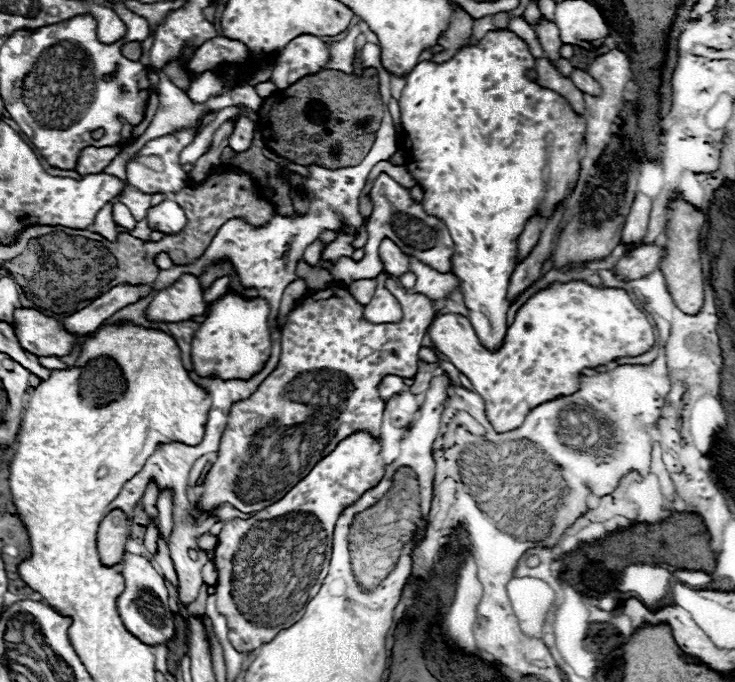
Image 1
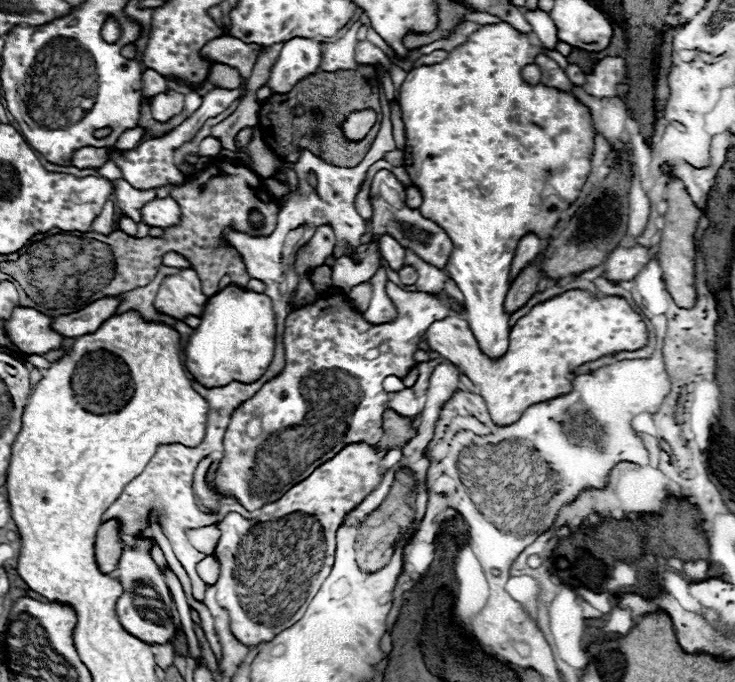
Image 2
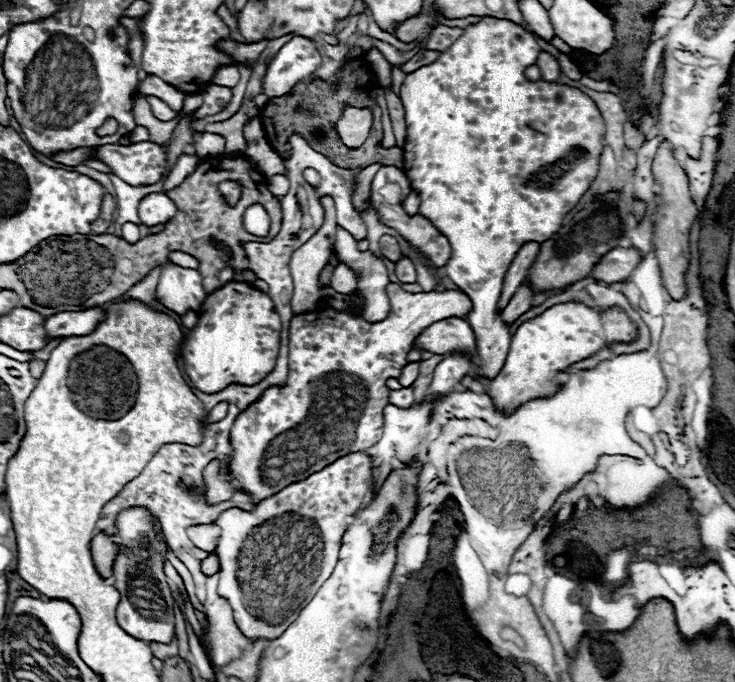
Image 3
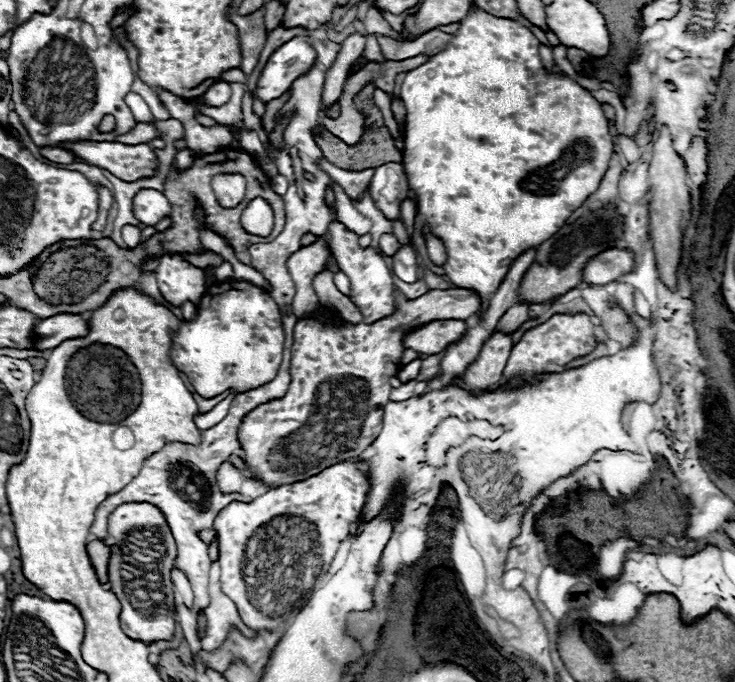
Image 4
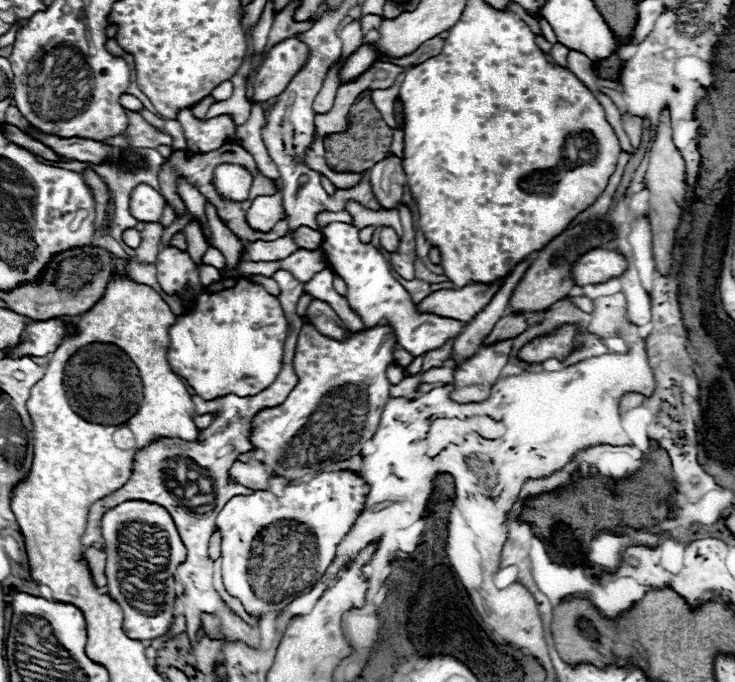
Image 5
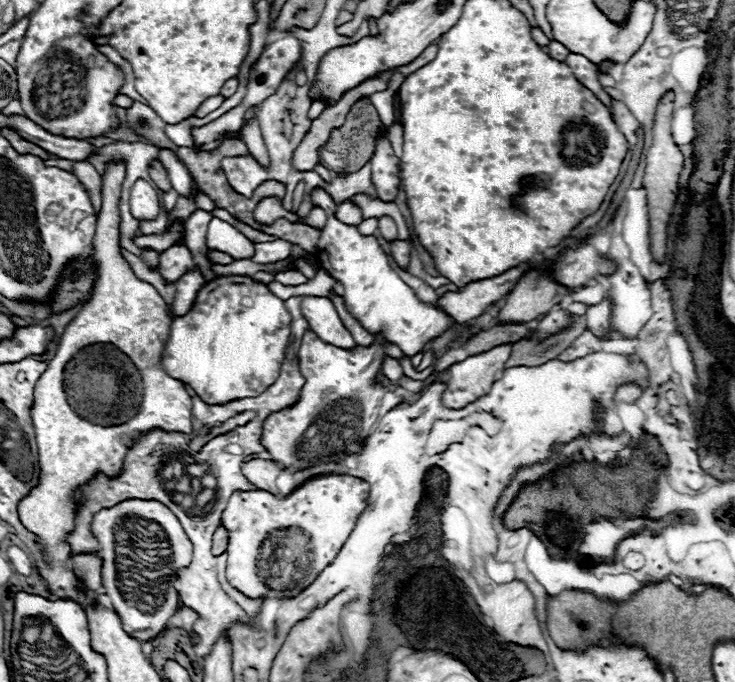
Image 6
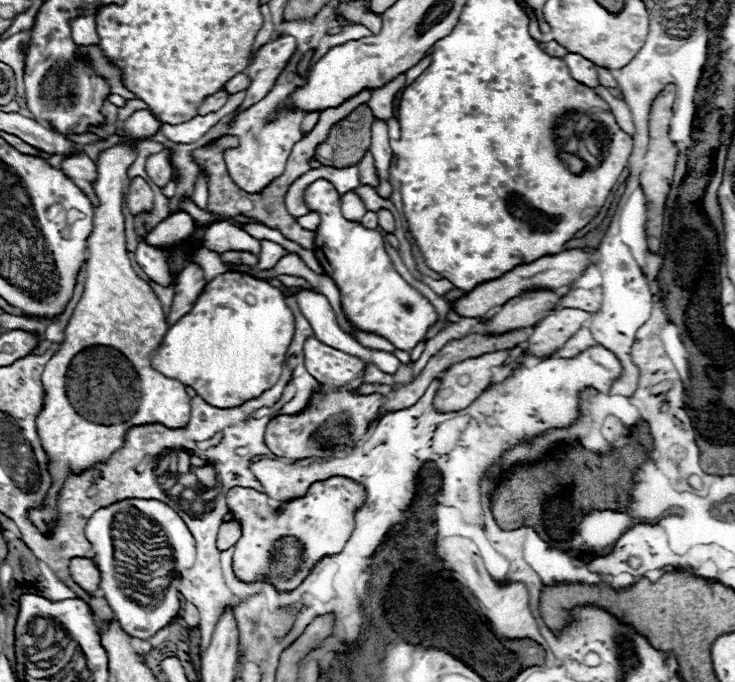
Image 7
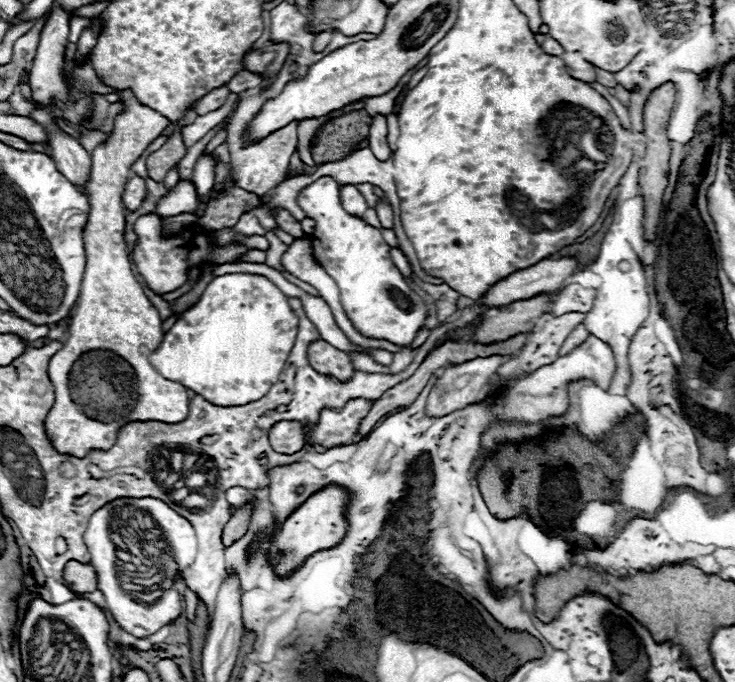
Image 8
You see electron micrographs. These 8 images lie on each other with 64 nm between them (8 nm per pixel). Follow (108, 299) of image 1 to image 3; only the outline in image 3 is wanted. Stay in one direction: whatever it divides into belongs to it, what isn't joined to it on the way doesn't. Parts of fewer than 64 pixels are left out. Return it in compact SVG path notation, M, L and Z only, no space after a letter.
M90 308L84 312L60 312L56 316L46 318L44 330L52 340L70 338L70 336L86 336L96 324L104 318L104 308Z

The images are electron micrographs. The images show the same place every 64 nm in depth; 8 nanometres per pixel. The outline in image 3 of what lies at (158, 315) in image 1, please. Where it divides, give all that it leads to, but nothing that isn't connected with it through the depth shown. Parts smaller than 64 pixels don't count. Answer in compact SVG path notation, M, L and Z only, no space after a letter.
M166 262L162 264L156 296L166 308L174 310L176 314L184 314L188 310L198 312L206 298L206 292L198 270Z

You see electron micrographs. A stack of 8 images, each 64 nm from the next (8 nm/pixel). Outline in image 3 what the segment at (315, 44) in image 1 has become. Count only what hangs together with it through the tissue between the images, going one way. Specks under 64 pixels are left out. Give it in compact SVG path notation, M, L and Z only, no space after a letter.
M294 36L270 60L262 80L262 92L268 98L284 96L294 88L296 82L308 78L318 66L320 54L312 40Z

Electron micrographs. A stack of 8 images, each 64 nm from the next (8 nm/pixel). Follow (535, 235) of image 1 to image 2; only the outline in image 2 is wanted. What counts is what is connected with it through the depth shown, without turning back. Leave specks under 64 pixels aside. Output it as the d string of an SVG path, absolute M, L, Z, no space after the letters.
M528 234L520 240L520 244L516 248L516 256L510 266L510 284L516 280L516 276L522 272L522 268L526 268L538 256L540 250L544 250L544 242L538 236Z

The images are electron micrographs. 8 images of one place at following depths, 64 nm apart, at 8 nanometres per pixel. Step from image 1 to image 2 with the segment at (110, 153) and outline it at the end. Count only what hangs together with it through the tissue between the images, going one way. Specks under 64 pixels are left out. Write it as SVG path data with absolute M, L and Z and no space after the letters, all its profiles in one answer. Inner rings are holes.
M140 126L126 130L126 132L118 138L118 142L114 144L114 148L134 148L134 146L138 144L142 132L144 132L144 128L140 128ZM84 146L76 150L72 156L72 166L76 168L98 168L104 162L108 162L104 148L94 148L94 146Z

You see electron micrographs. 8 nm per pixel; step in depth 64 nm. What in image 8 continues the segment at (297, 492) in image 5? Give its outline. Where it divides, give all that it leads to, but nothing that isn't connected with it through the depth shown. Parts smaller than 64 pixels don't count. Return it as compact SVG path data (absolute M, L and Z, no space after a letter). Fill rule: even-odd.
M232 486L232 488L226 490L226 500L228 500L232 506L242 506L244 502L252 500L252 496L250 496L250 490L240 488L240 486ZM328 486L328 488L312 494L300 508L296 508L296 512L278 530L278 540L274 544L270 544L270 558L274 556L274 552L278 548L282 548L286 552L286 558L280 562L278 572L282 572L282 574L290 572L294 566L300 564L300 560L304 560L304 556L310 556L316 550L332 548L344 538L344 532L348 528L346 520L344 520L346 500L348 500L348 494L342 488Z

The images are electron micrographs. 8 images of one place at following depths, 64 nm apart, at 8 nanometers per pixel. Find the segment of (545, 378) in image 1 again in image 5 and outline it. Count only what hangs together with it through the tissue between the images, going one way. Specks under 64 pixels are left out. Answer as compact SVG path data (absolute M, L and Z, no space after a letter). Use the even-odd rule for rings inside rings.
M342 222L328 224L322 230L320 248L334 274L346 282L346 300L350 308L362 318L364 326L374 328L378 324L390 324L398 346L412 356L420 356L432 348L440 348L448 338L462 332L462 322L458 320L436 316L430 312L416 312L416 302L410 298L408 290L394 278L394 270L384 254L372 242L360 242L358 228ZM562 326L554 336L544 336L520 350L520 358L526 362L544 362L548 358L562 360L576 342L574 326Z

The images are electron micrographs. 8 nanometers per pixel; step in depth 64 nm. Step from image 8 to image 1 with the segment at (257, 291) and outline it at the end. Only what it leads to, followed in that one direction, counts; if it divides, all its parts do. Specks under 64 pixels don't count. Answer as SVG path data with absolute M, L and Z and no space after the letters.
M226 292L208 304L208 316L192 338L192 370L202 378L218 376L220 380L248 380L258 374L270 358L268 314L270 304L260 296L246 298Z

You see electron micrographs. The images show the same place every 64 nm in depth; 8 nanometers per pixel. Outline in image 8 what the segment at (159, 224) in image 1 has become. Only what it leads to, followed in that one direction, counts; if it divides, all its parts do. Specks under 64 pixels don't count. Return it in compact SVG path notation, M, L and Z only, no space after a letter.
M132 176L126 186L124 186L124 194L122 194L122 202L128 210L136 210L142 200L146 196L146 182L140 176Z

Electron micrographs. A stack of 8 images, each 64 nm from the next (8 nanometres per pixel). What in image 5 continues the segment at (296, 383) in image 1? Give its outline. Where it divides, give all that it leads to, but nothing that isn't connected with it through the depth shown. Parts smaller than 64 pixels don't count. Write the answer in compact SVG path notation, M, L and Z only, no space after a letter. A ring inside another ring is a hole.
M506 276L502 280L496 280L494 284L468 284L460 290L432 292L426 300L418 302L418 310L436 312L438 316L468 322L488 306L488 302L500 290L504 280L506 280ZM304 324L294 354L294 370L300 378L298 386L290 392L284 404L266 408L252 420L252 444L266 452L264 464L274 474L286 478L304 478L310 472L318 472L330 464L344 462L346 458L360 454L364 440L374 436L384 404L388 400L390 382L386 378L386 368L394 362L394 348L396 338L390 326L376 326L360 334L352 334L348 342L334 342L322 336L312 324Z

